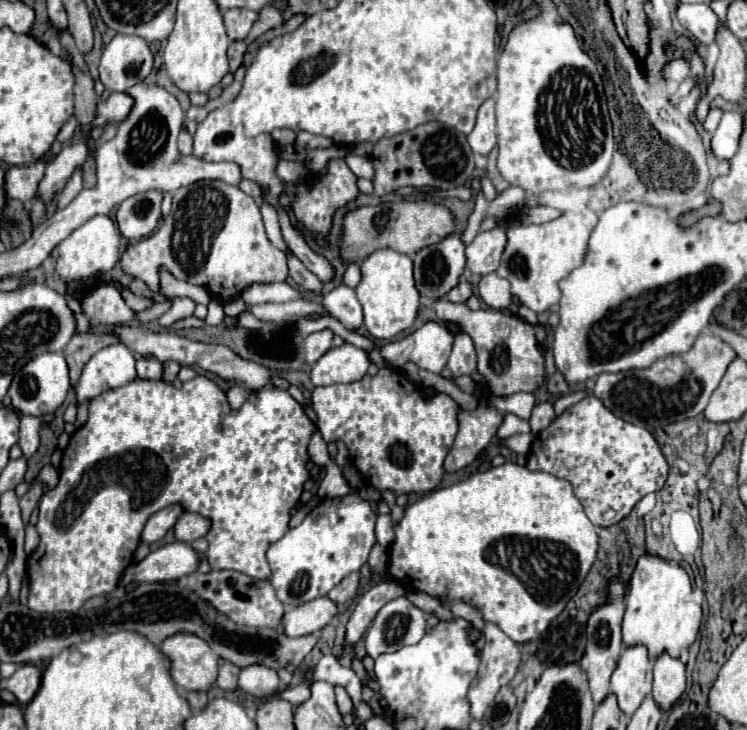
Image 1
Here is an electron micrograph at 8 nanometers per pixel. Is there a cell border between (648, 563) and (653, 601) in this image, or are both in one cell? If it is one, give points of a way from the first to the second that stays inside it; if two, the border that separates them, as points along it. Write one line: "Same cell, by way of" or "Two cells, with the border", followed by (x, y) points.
Same cell, by way of (646, 589)

